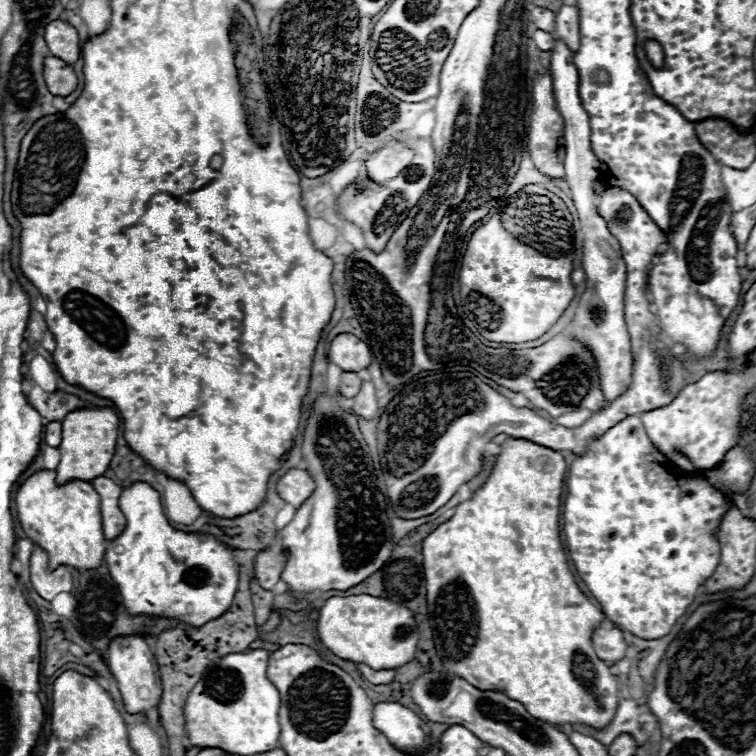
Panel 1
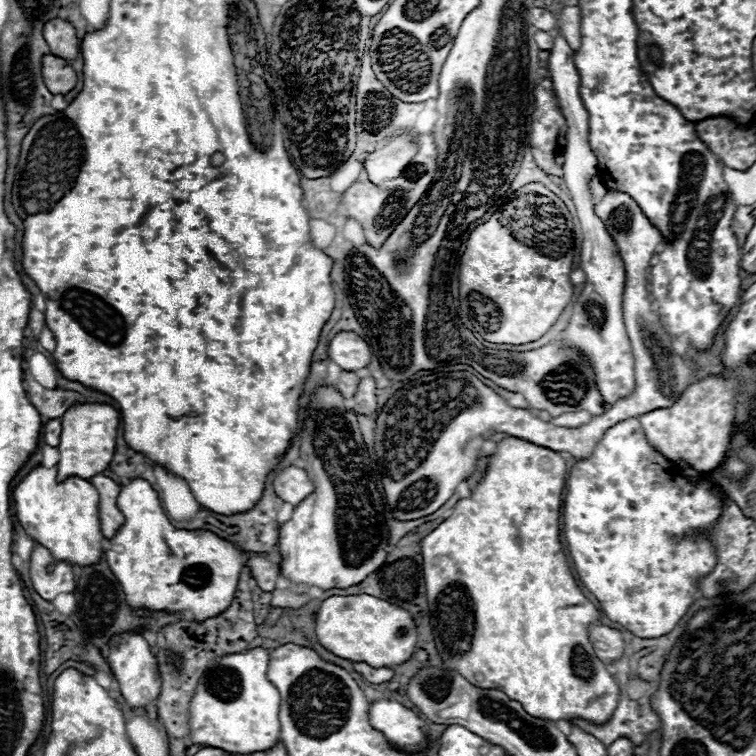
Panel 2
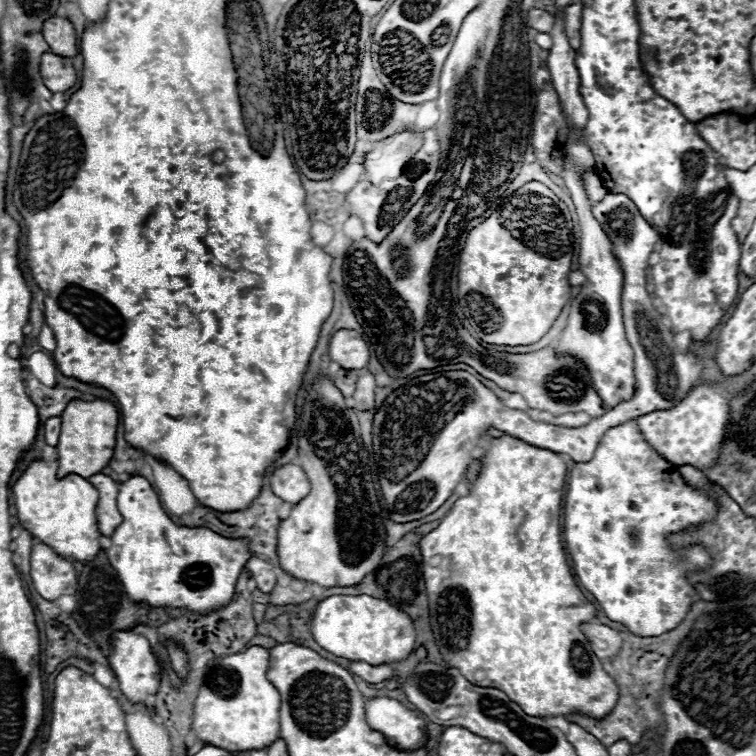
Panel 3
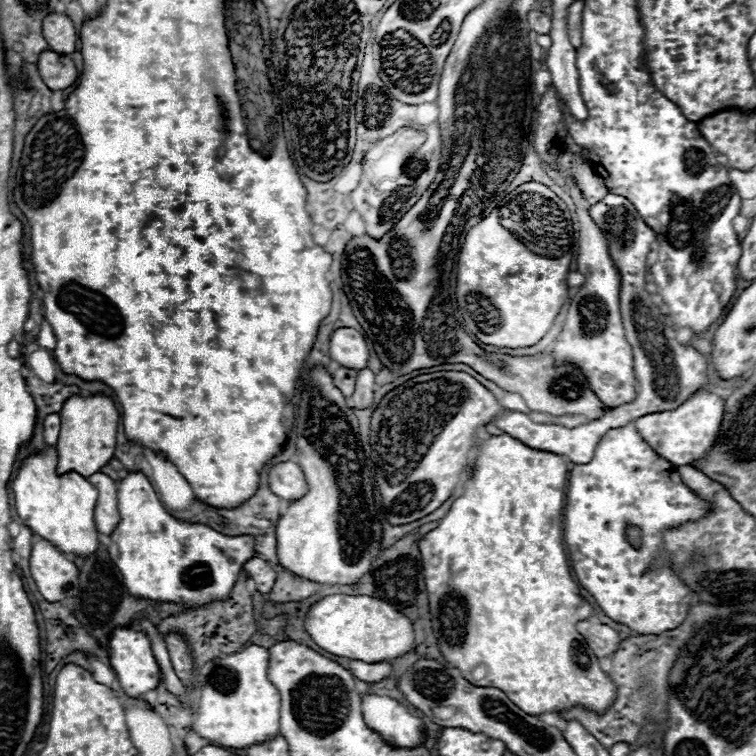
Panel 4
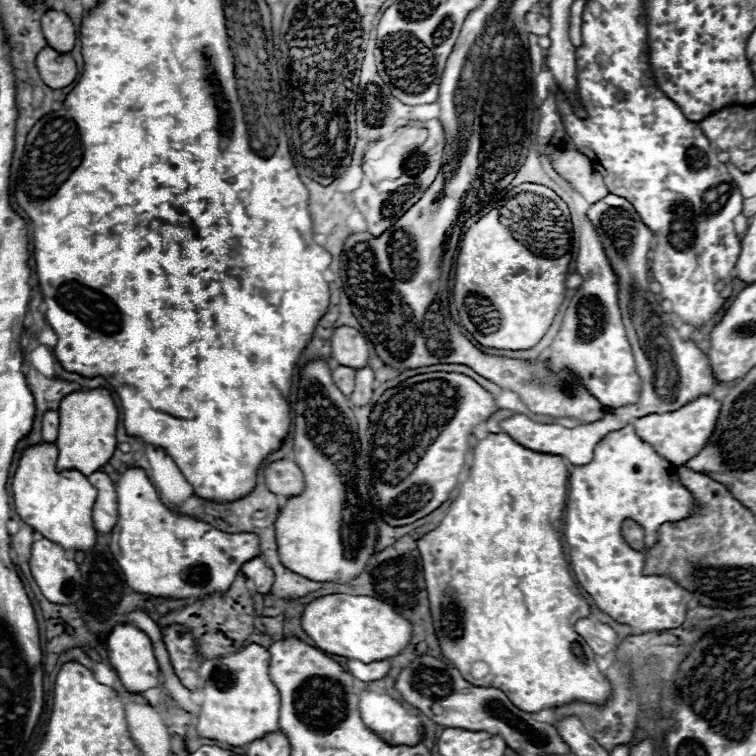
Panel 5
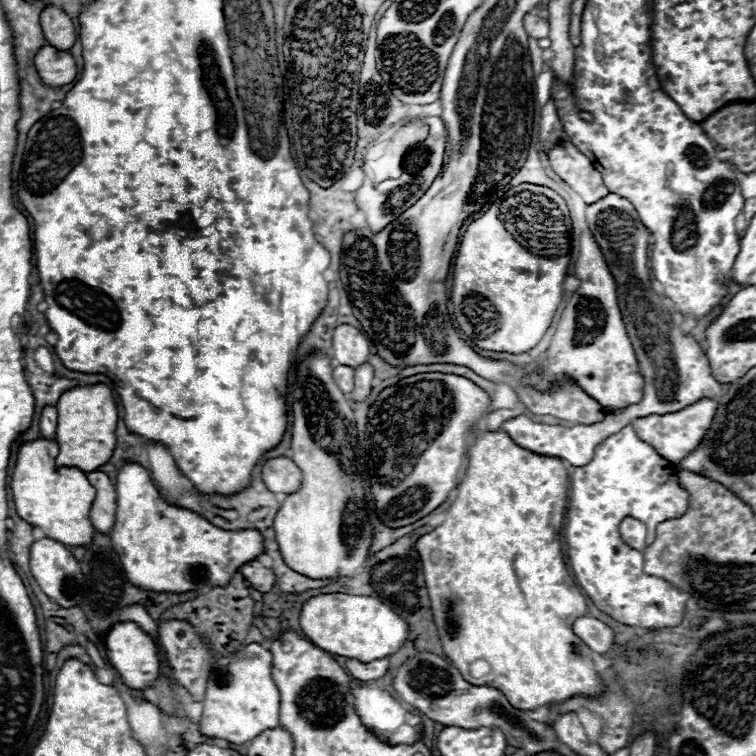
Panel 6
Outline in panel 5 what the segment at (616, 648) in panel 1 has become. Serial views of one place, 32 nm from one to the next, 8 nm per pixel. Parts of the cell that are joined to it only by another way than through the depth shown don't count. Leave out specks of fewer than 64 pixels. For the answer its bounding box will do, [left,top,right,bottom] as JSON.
[576,618,618,656]

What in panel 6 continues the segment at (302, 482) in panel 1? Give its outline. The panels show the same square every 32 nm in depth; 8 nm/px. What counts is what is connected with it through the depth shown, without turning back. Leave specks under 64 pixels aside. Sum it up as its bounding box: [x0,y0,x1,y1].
[262,458,302,494]

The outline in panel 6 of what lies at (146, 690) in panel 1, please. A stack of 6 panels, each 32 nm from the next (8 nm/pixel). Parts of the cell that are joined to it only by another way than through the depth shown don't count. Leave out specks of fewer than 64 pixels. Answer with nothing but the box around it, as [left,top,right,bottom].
[106,622,160,690]

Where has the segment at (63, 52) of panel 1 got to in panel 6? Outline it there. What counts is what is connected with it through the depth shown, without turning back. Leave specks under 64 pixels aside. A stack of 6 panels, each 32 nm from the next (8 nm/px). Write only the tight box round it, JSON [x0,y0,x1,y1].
[40,6,76,50]

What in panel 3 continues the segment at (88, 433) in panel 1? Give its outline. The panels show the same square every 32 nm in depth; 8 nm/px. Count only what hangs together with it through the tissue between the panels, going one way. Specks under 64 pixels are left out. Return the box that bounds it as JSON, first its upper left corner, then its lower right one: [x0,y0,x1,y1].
[58,400,120,478]

